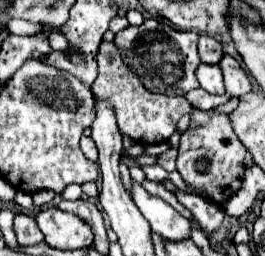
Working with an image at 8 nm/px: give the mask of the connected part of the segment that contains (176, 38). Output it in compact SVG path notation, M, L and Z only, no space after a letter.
M146 20L142 26L128 26L126 30L118 32L114 38L114 44L120 48L122 56L128 58L130 68L146 78L142 78L144 86L160 92L160 94L174 94L172 88L176 88L176 96L186 94L192 88L198 88L196 80L196 68L200 64L200 56L196 50L198 34L192 30L176 30L168 24L160 24L156 20Z

